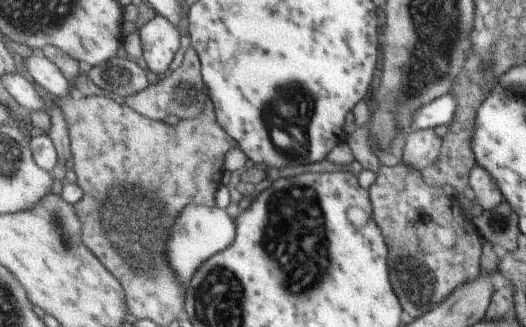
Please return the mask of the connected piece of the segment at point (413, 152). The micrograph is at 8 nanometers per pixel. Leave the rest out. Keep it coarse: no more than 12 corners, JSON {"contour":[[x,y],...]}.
{"contour":[[433,129],[405,134],[403,162],[422,169],[439,157]]}

